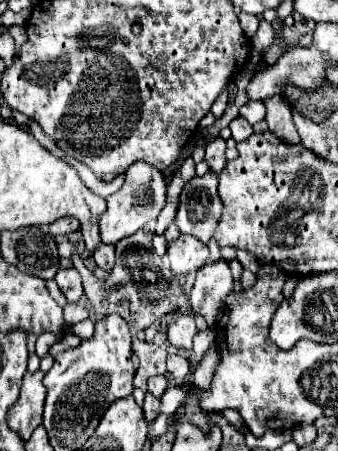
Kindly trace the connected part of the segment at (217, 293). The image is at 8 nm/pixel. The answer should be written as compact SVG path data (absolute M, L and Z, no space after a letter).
M226 260L206 264L196 272L196 282L190 292L190 306L208 322L208 326L216 324L224 308L224 298L232 290L232 282L234 278Z

